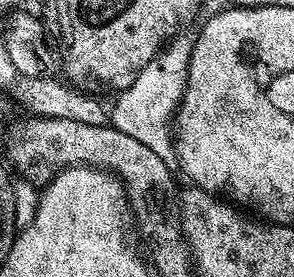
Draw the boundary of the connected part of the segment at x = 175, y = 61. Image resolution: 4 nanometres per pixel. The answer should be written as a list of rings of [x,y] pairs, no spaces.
[[[187,32],[176,33],[159,54],[153,56],[153,60],[149,60],[149,64],[145,64],[145,68],[139,70],[133,84],[122,87],[118,91],[119,99],[116,100],[115,107],[111,106],[109,110],[110,125],[141,140],[141,144],[148,145],[172,170],[178,167],[173,123],[179,101],[183,99],[187,87],[187,73],[196,39],[194,33],[183,33]]]

